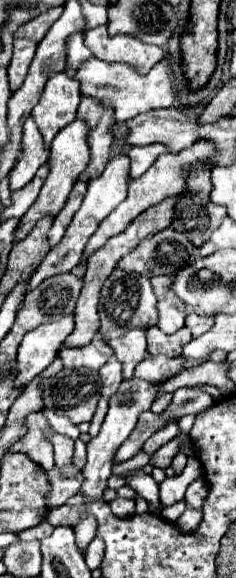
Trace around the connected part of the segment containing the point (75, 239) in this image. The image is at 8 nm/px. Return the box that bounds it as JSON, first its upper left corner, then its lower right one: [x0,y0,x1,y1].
[27,139,129,291]

